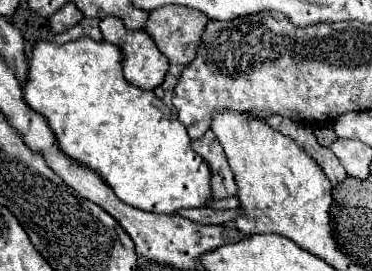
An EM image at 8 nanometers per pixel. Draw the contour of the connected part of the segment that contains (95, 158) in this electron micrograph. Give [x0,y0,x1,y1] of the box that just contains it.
[25,37,213,215]

